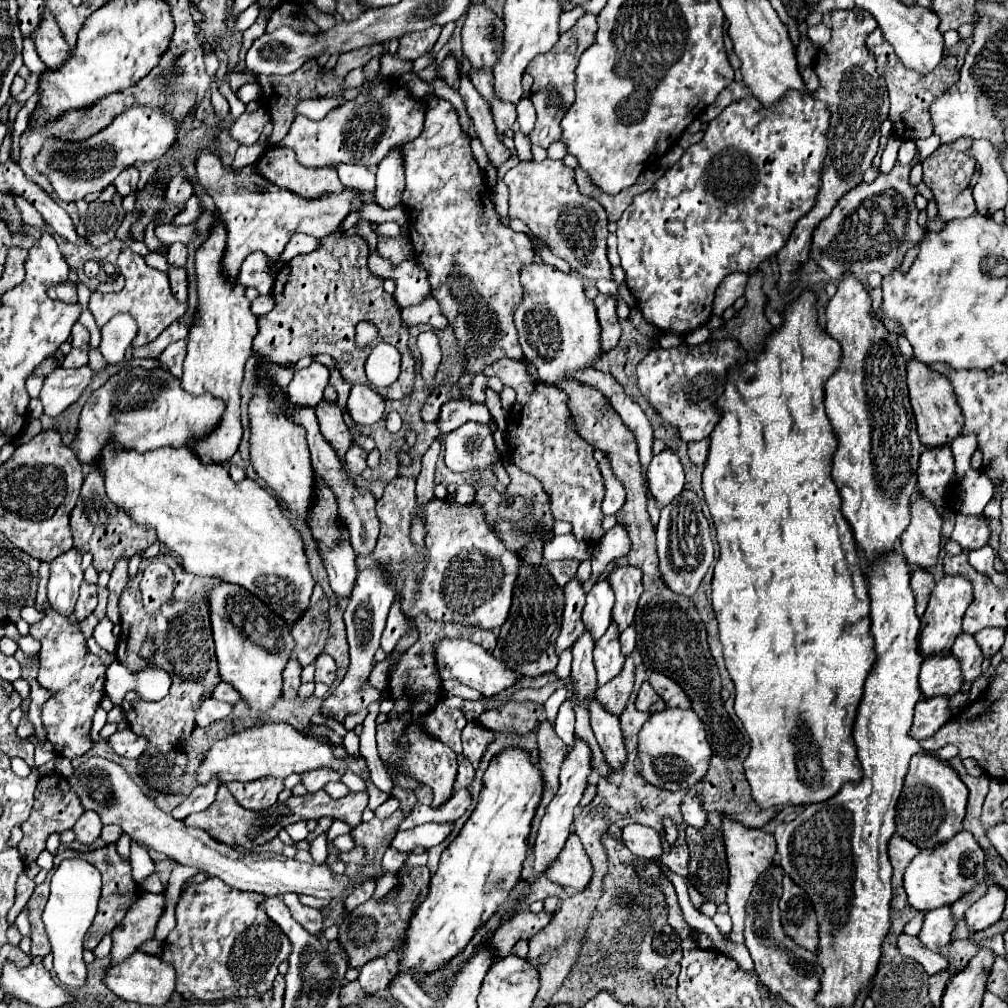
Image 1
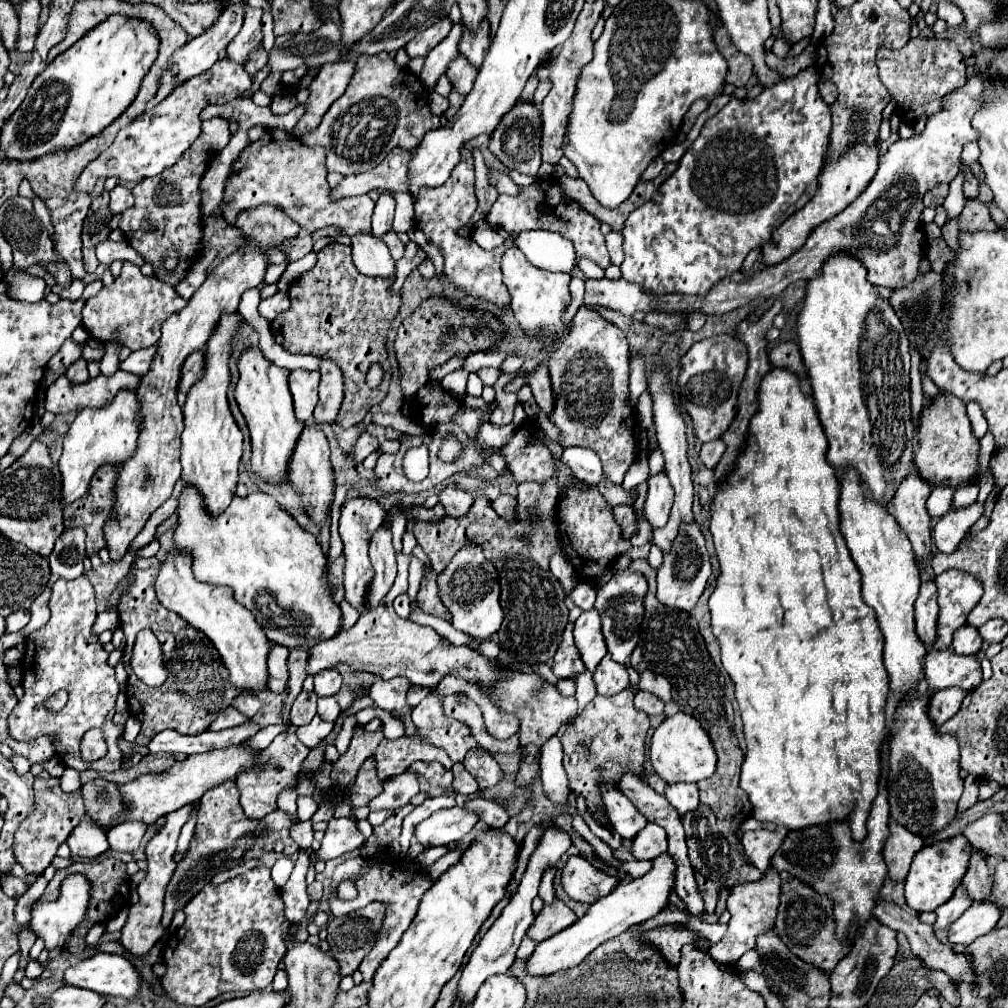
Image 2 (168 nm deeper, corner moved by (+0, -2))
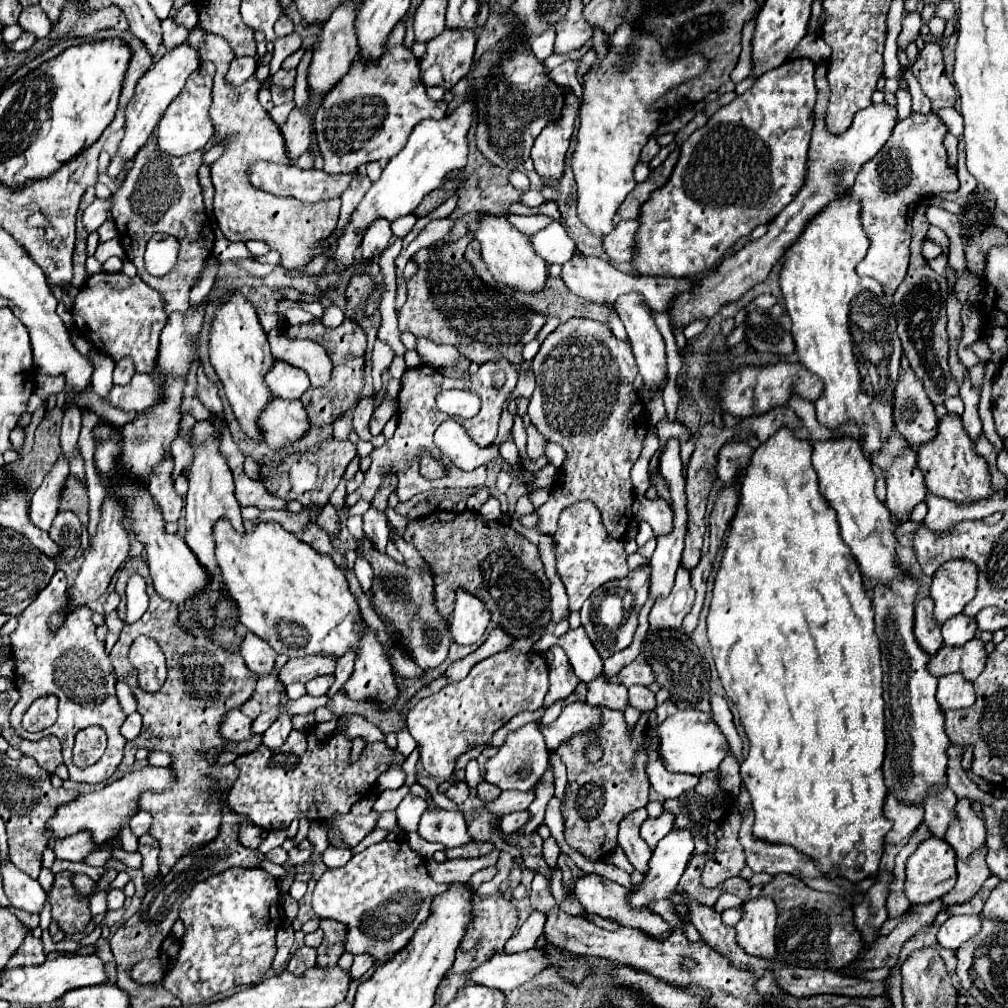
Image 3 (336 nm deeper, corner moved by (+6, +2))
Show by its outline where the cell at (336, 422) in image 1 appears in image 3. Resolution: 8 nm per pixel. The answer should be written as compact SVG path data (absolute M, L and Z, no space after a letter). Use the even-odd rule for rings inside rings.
M279 327L269 331L267 337L271 343L273 357L303 369L309 375L313 387L325 387L331 381L333 363L321 345L305 339L289 341L287 337L281 337Z

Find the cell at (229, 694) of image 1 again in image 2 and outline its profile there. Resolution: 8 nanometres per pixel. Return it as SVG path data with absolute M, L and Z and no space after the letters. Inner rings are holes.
M241 693L239 697L235 697L233 707L239 709L243 715L247 715L247 719L251 719L261 709L261 703L259 703L259 699L253 693Z

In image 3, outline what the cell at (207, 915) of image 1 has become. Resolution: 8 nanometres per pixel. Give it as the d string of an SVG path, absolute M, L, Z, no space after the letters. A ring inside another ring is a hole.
M231 867L225 873L199 881L179 909L179 917L185 923L185 935L181 937L177 959L163 977L161 985L175 997L179 997L183 1005L199 1005L201 1001L207 1001L217 993L223 993L233 987L257 985L263 979L263 975L271 969L273 957L277 953L275 935L279 925L283 923L279 915L279 899L281 899L279 881L257 867L253 869Z

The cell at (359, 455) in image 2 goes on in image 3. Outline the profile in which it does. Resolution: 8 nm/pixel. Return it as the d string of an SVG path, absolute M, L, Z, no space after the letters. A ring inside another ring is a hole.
M361 399L353 417L353 429L361 441L371 441L373 435L369 433L369 419L373 415L373 399Z

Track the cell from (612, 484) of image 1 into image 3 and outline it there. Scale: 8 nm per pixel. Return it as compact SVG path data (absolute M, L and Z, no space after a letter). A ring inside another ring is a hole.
M549 443L547 449L545 449L545 457L549 459L549 463L551 463L555 469L559 469L559 467L563 465L565 457L567 457L567 451L561 449L561 447L555 445L555 443Z

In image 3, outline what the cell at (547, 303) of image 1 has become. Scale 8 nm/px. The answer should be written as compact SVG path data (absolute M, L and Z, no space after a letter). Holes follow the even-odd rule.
M483 215L479 221L471 223L471 231L475 233L475 239L481 243L481 257L497 283L503 283L505 287L511 287L513 291L525 295L537 295L545 291L549 269L547 263L541 261L541 257L537 257L533 249L529 249L527 235L519 233L511 223L507 223L505 217Z

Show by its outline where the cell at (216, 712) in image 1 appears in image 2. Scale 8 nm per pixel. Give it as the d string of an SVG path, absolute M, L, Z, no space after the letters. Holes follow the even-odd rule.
M227 707L219 713L219 717L211 723L211 731L223 731L223 729L229 729L229 727L237 727L237 725L243 725L247 721L247 717L243 713L239 713L235 707Z

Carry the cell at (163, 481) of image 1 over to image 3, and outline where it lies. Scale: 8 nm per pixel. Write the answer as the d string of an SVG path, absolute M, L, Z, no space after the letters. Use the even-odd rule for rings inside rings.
M221 517L213 527L213 537L223 583L237 603L241 625L247 631L289 657L319 651L341 657L349 649L357 649L359 631L353 623L359 615L359 605L349 591L345 573L329 555L315 551L273 521L261 521L253 531L237 533Z

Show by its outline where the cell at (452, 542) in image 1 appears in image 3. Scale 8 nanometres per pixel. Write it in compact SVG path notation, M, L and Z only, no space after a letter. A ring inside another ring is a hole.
M459 587L455 591L455 607L449 621L449 629L453 641L459 645L471 645L479 641L491 621L489 609L481 603L481 599L467 589Z

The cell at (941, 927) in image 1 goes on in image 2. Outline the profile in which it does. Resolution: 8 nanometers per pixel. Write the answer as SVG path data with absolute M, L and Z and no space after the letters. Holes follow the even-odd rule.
M963 885L957 887L957 891L953 893L953 897L943 903L941 907L937 907L937 921L933 925L933 929L947 929L957 917L961 917L969 907L973 905L971 897L967 897L967 889L963 889Z

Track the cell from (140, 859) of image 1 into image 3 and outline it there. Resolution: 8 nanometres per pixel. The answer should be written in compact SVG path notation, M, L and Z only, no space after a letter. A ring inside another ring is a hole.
M139 811L139 813L131 819L131 831L133 831L133 835L137 835L137 837L145 835L145 833L149 831L149 827L151 827L151 817L149 817L149 813L145 813L145 811Z

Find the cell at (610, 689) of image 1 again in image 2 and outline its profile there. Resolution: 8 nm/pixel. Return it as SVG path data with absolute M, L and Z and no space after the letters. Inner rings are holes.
M631 687L613 697L597 695L561 737L569 787L573 793L585 797L587 811L591 815L603 807L601 789L605 785L617 789L617 781L621 781L625 773L635 773L645 779L645 737L651 723L647 713L633 707L633 697L635 693Z

